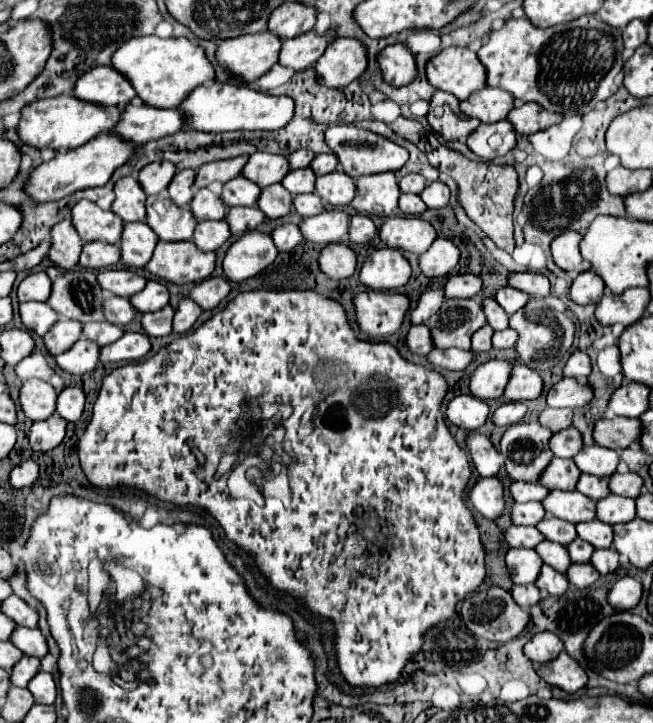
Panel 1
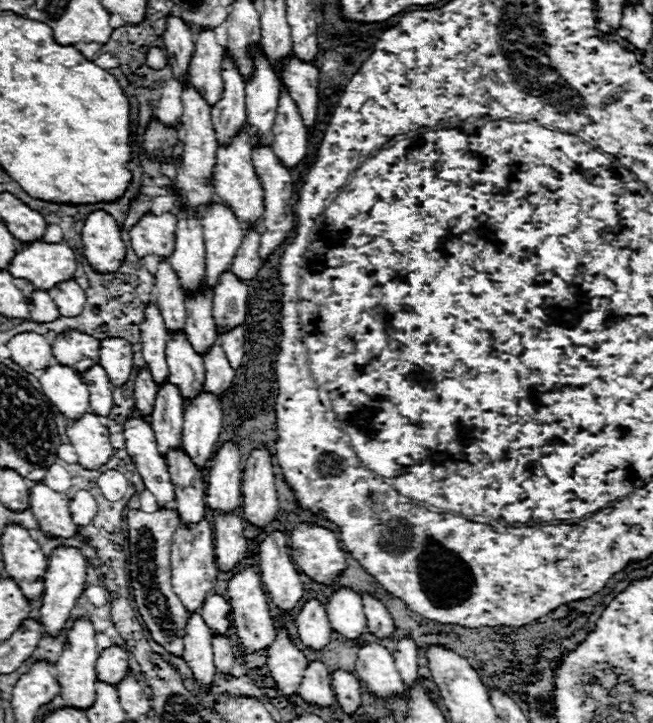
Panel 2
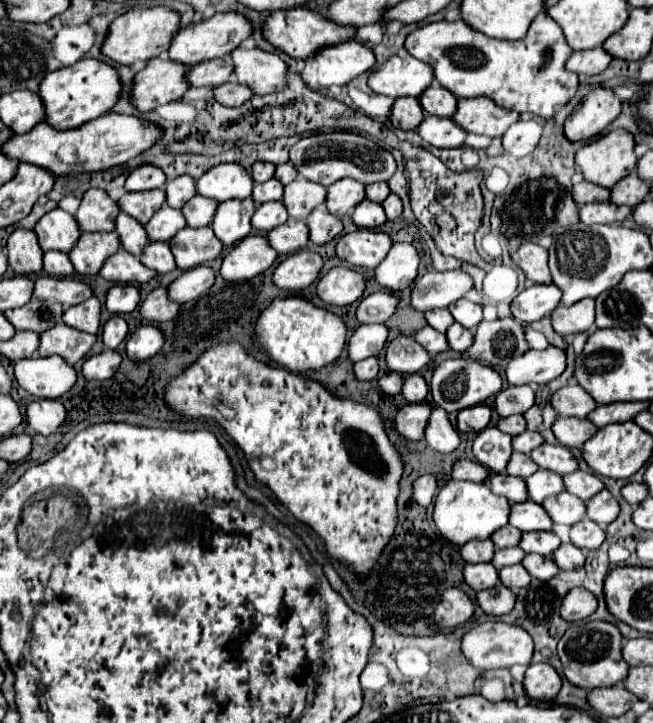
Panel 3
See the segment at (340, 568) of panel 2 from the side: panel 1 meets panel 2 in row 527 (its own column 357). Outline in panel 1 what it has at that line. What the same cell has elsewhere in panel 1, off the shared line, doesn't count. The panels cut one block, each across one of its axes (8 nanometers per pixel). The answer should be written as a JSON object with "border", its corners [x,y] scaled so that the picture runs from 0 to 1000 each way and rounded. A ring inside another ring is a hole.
{"border":[[[554,404],[542,409],[545,445],[570,467],[582,470],[613,456],[622,432],[628,429],[628,412],[616,404]]]}

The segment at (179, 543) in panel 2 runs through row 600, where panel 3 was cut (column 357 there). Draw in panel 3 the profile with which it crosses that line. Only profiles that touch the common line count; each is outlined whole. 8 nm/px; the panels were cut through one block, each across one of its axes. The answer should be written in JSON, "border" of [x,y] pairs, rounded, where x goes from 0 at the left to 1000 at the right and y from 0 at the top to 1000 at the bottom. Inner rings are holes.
{"border":[[[539,246],[518,249],[502,260],[502,271],[499,271],[502,293],[518,302],[536,296],[560,274],[557,263],[560,257],[551,254],[548,249],[539,249]]]}

